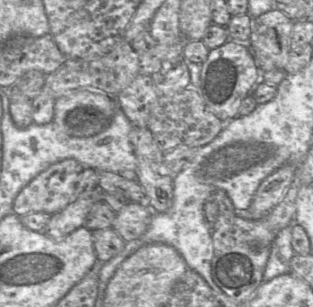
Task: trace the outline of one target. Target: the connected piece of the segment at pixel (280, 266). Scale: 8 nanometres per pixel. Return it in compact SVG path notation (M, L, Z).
M286 227L278 232L271 246L271 252L263 273L263 282L290 273L290 261L295 254L291 239L291 227Z

